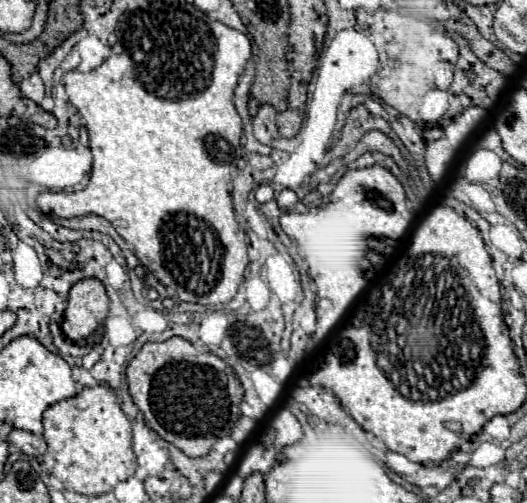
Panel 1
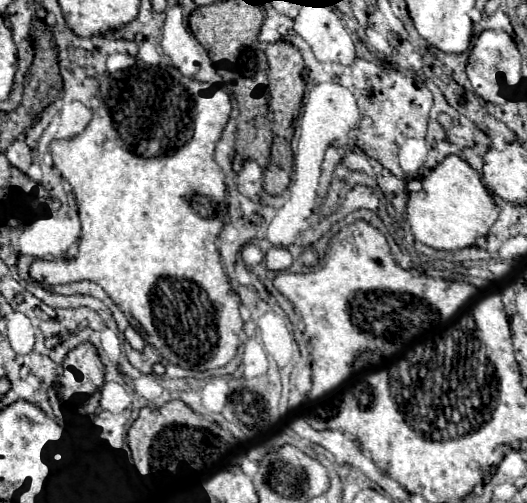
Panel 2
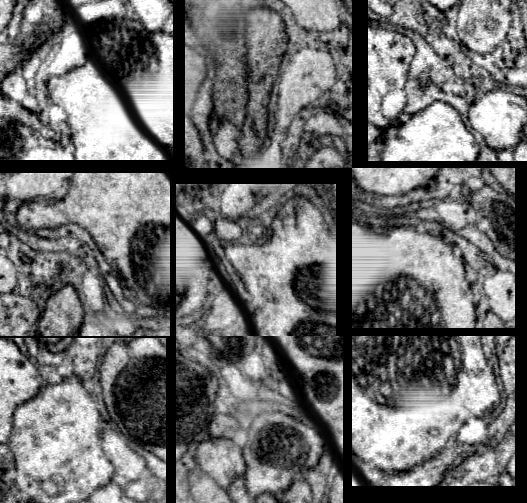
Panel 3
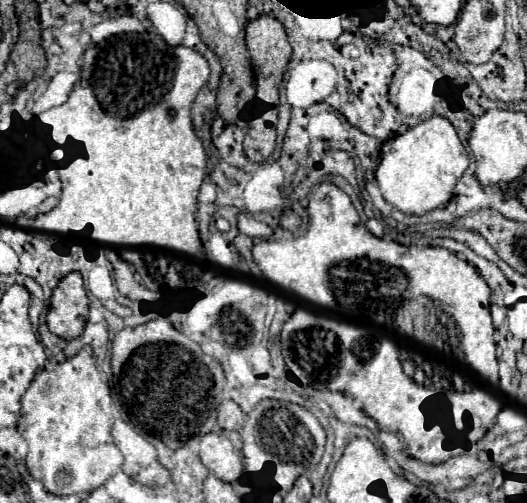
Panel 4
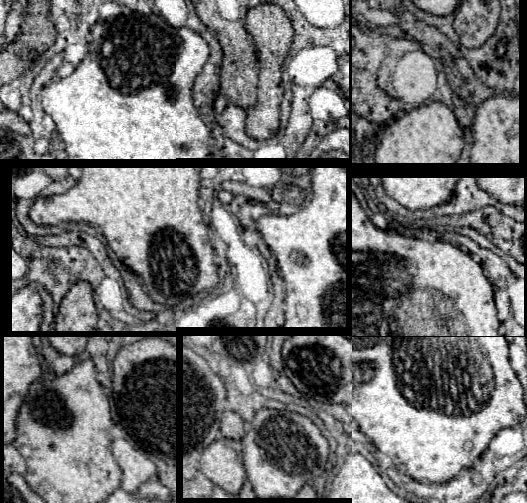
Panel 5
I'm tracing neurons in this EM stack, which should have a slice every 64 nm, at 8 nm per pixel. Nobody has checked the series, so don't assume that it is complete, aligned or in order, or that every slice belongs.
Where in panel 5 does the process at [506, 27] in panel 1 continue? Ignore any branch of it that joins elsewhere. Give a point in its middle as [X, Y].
[478, 16]

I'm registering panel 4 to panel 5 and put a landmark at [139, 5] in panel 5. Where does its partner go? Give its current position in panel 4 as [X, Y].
[135, 26]

